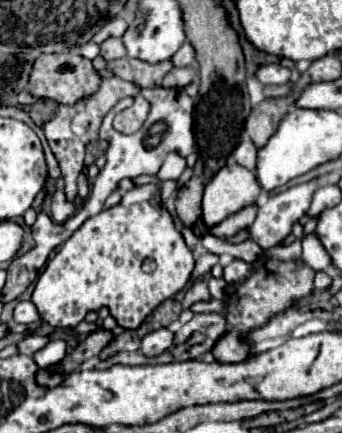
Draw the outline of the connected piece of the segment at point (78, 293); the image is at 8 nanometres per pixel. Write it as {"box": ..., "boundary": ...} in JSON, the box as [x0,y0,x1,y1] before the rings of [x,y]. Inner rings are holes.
{"box":[31,184,195,330],"boundary":[[[153,184],[135,186],[123,196],[123,200],[117,206],[113,206],[111,210],[103,210],[95,218],[89,218],[89,222],[85,222],[63,244],[63,248],[55,254],[53,260],[49,260],[47,268],[41,272],[31,302],[37,306],[41,318],[53,328],[75,328],[87,312],[107,306],[121,328],[135,330],[163,300],[175,296],[179,290],[185,288],[185,284],[191,278],[193,266],[195,260],[191,250],[187,248],[183,236],[177,232],[171,214],[161,206],[159,188]],[[147,258],[155,260],[157,264],[153,272],[141,270],[141,264]]]}

